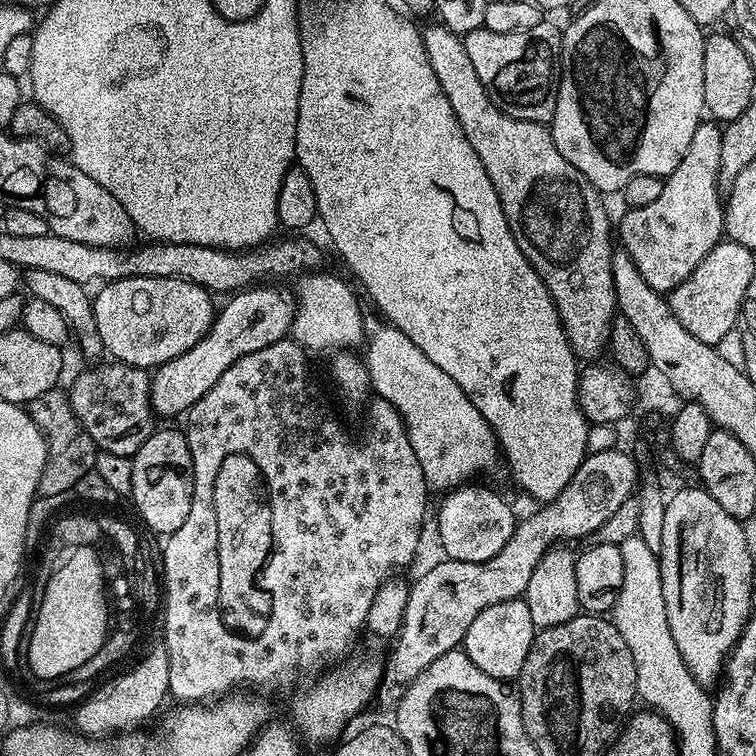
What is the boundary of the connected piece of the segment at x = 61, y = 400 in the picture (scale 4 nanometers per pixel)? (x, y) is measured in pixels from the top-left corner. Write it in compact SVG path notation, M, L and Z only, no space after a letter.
M57 386L46 390L46 394L38 394L38 398L28 401L26 405L27 412L32 415L32 421L36 423L38 430L42 430L44 440L48 443L48 457L40 479L41 497L71 493L82 474L95 469L96 466L97 446L90 434L86 434L82 422L78 422L69 393L65 389L63 392L62 389L63 387Z

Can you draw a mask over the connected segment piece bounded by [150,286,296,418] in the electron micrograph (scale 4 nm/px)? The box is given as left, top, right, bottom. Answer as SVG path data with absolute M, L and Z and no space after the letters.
M263 286L246 287L229 295L228 300L216 313L216 319L207 334L198 341L186 354L178 354L178 358L170 358L170 362L161 364L151 373L152 410L157 417L183 417L188 409L193 408L238 362L238 358L246 358L246 354L254 354L254 350L262 350L262 346L274 346L274 342L285 339L291 333L292 323L296 317L296 297L284 288L262 288Z

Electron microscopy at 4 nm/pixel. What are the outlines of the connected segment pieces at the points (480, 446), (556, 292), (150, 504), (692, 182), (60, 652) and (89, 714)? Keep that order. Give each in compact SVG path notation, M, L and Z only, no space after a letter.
M365 315L364 334L366 337L366 363L368 365L368 377L372 382L371 389L379 399L390 402L398 410L398 414L404 420L404 428L408 431L410 446L414 446L414 454L418 454L418 466L422 466L422 474L426 478L429 489L444 488L451 490L463 485L475 472L484 472L492 468L498 460L498 445L496 436L492 433L492 427L478 414L478 410L470 402L466 394L462 394L462 386L446 374L446 370L434 366L402 330L392 327L379 315Z
M441 22L425 27L423 33L426 58L430 58L430 66L442 86L442 94L450 98L454 118L458 118L470 146L474 146L474 154L482 158L482 166L486 166L486 174L490 174L490 182L494 182L494 190L498 190L498 202L502 202L510 234L514 234L518 250L526 254L530 266L538 278L542 278L546 290L551 294L573 352L580 358L599 357L596 355L609 347L612 321L617 315L612 277L614 224L608 221L608 212L600 201L603 200L601 193L577 168L570 166L562 154L558 154L558 146L554 146L549 125L514 118L493 102L478 74L474 74L474 66L459 35Z
M176 428L153 430L150 438L132 457L132 490L130 501L148 528L171 534L186 522L194 494L194 470L188 437Z
M702 122L698 130L694 130L694 138L686 154L682 154L682 162L667 176L662 186L662 194L654 202L646 206L628 208L625 216L618 220L618 244L623 251L630 254L638 274L646 278L648 285L656 292L667 294L673 292L678 285L714 250L724 236L724 200L718 186L718 165L722 162L723 127L716 122Z
M76 552L60 572L56 572L56 580L48 588L48 596L44 600L44 612L40 612L40 624L36 624L36 636L32 636L32 668L40 672L40 676L56 676L56 672L68 672L68 668L76 668L80 660L88 660L92 652L96 652L96 644L100 644L100 636L104 636L104 600L100 600L100 568L96 568L96 556L92 552Z
M157 646L149 656L144 656L129 672L108 680L104 685L93 687L92 691L82 702L75 705L77 733L108 738L113 734L124 734L135 724L148 720L156 711L161 711L160 703L168 696L168 683L170 682L170 662L167 651Z

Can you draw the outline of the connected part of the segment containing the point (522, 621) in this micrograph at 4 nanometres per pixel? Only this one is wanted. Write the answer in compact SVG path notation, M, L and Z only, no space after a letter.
M511 600L498 602L494 606L486 606L474 622L470 622L470 630L466 630L462 651L468 655L470 662L478 666L490 678L505 682L515 681L522 670L522 662L526 662L526 654L536 637L538 629L532 624L530 606L527 600Z

